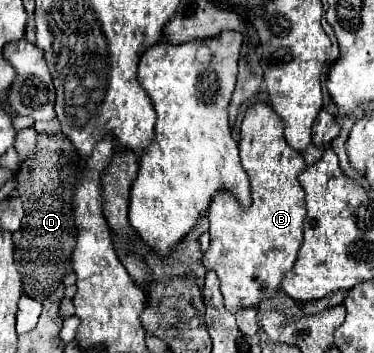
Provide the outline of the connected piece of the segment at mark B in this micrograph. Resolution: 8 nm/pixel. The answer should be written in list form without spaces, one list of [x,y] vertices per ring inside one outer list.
[[[254,104],[248,108],[242,128],[240,128],[240,160],[242,166],[248,172],[250,180],[250,192],[252,192],[252,206],[248,210],[242,210],[228,192],[216,192],[212,198],[208,220],[210,220],[210,246],[202,258],[206,268],[212,268],[220,278],[220,290],[224,296],[224,304],[228,312],[236,314],[242,308],[256,308],[262,300],[272,298],[284,274],[294,266],[294,260],[298,256],[300,244],[302,244],[302,226],[306,218],[306,200],[304,190],[298,184],[298,174],[304,172],[306,162],[304,158],[286,144],[284,140],[284,124],[278,118],[278,114],[268,104]]]

